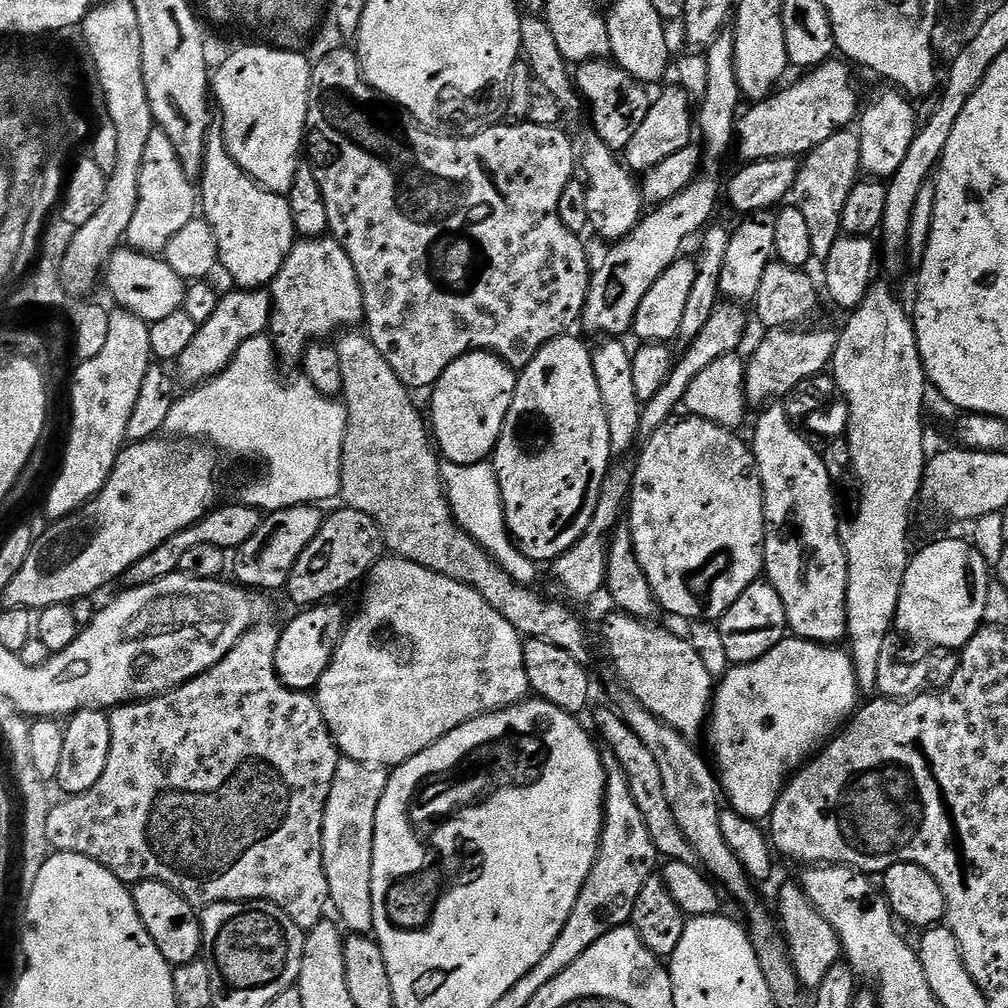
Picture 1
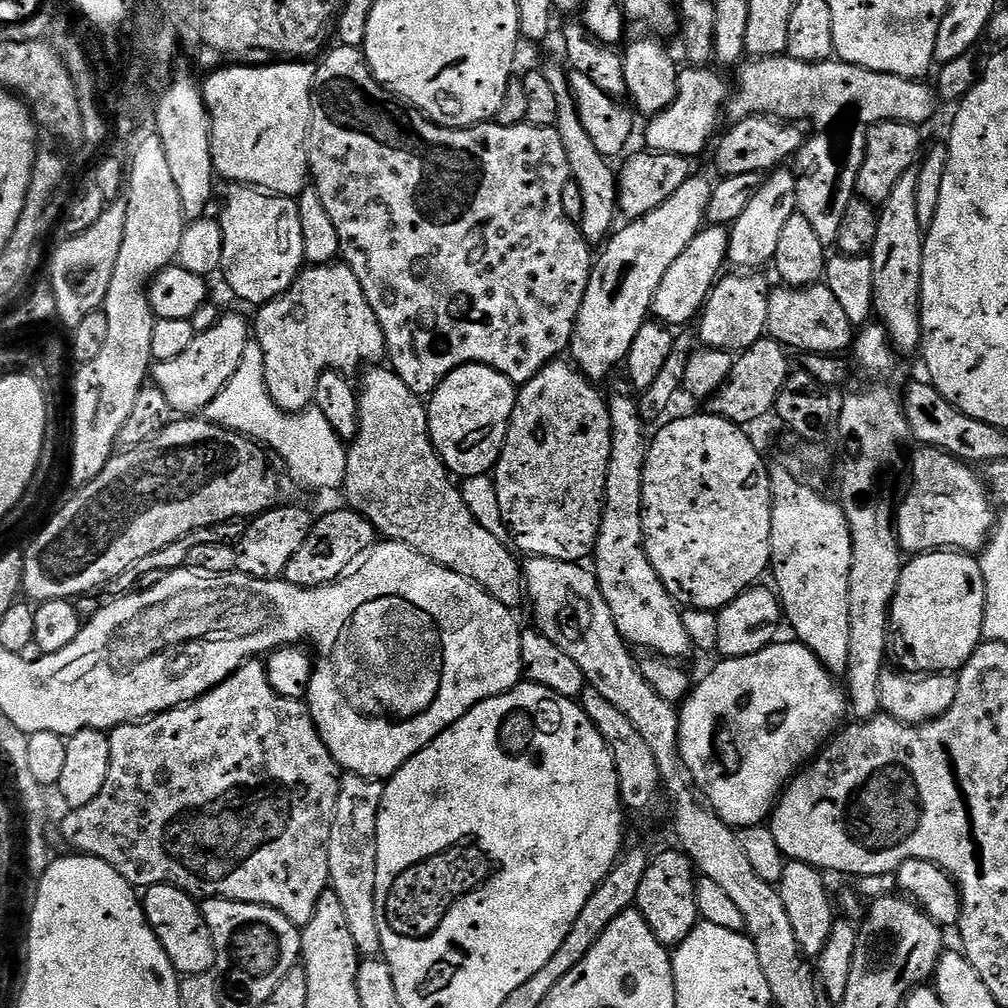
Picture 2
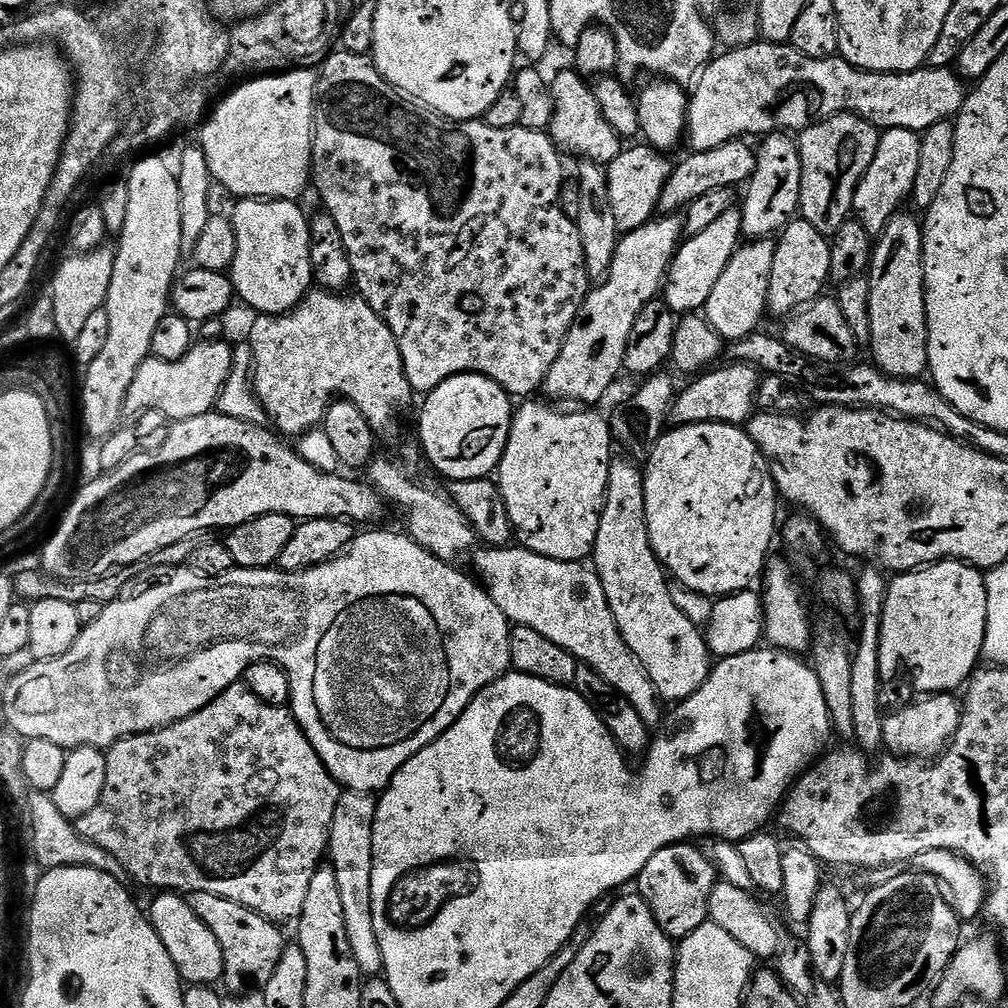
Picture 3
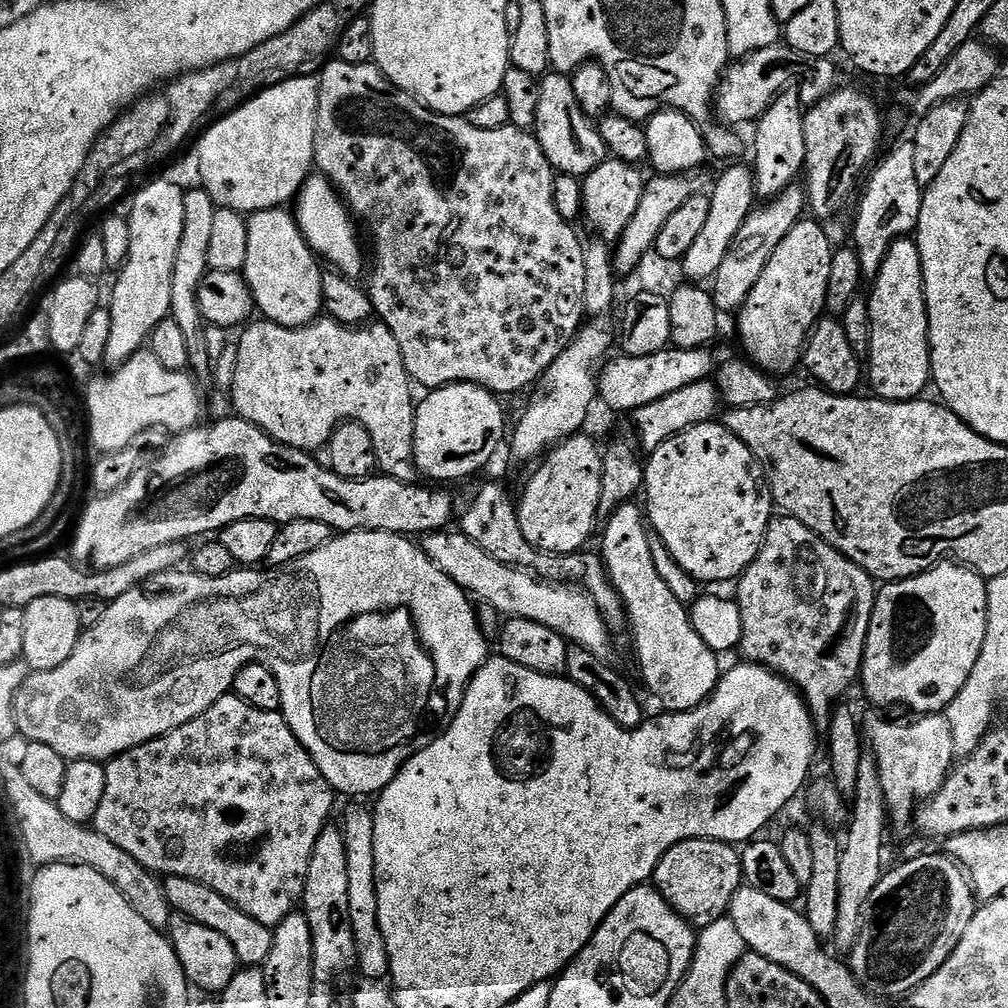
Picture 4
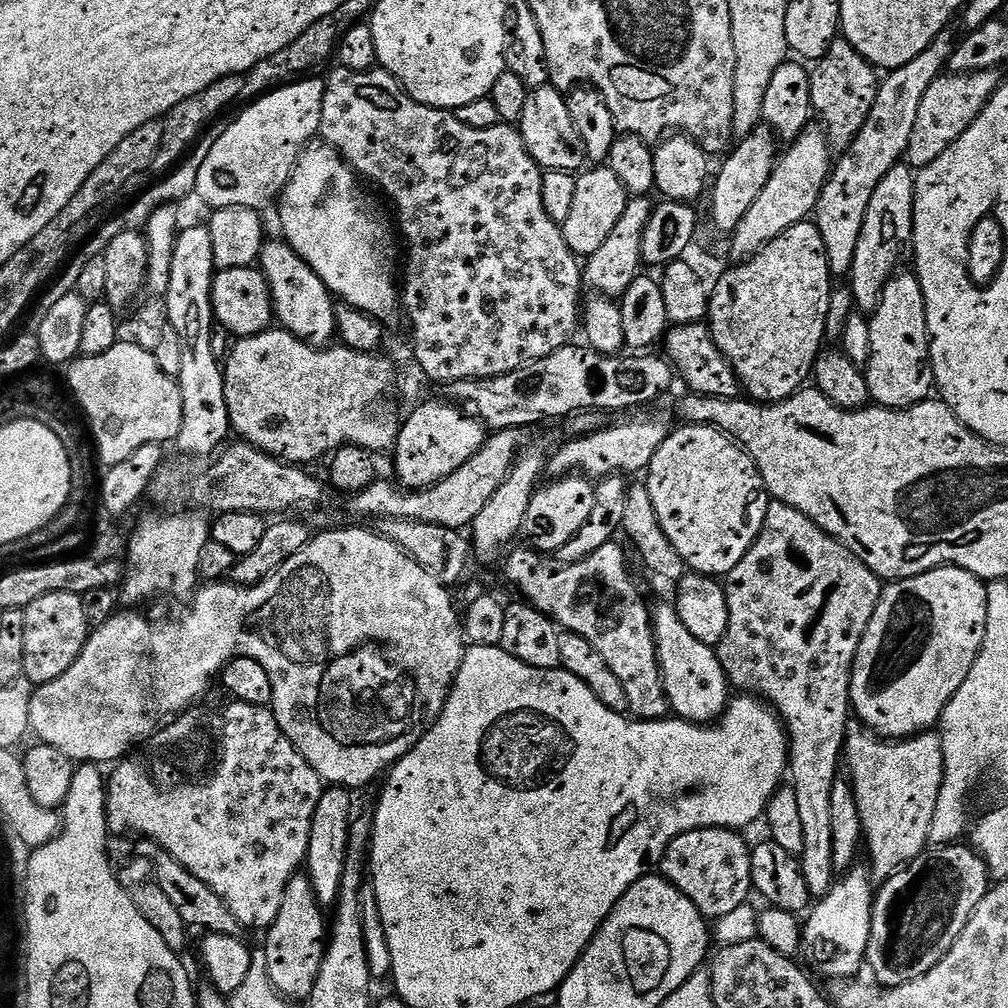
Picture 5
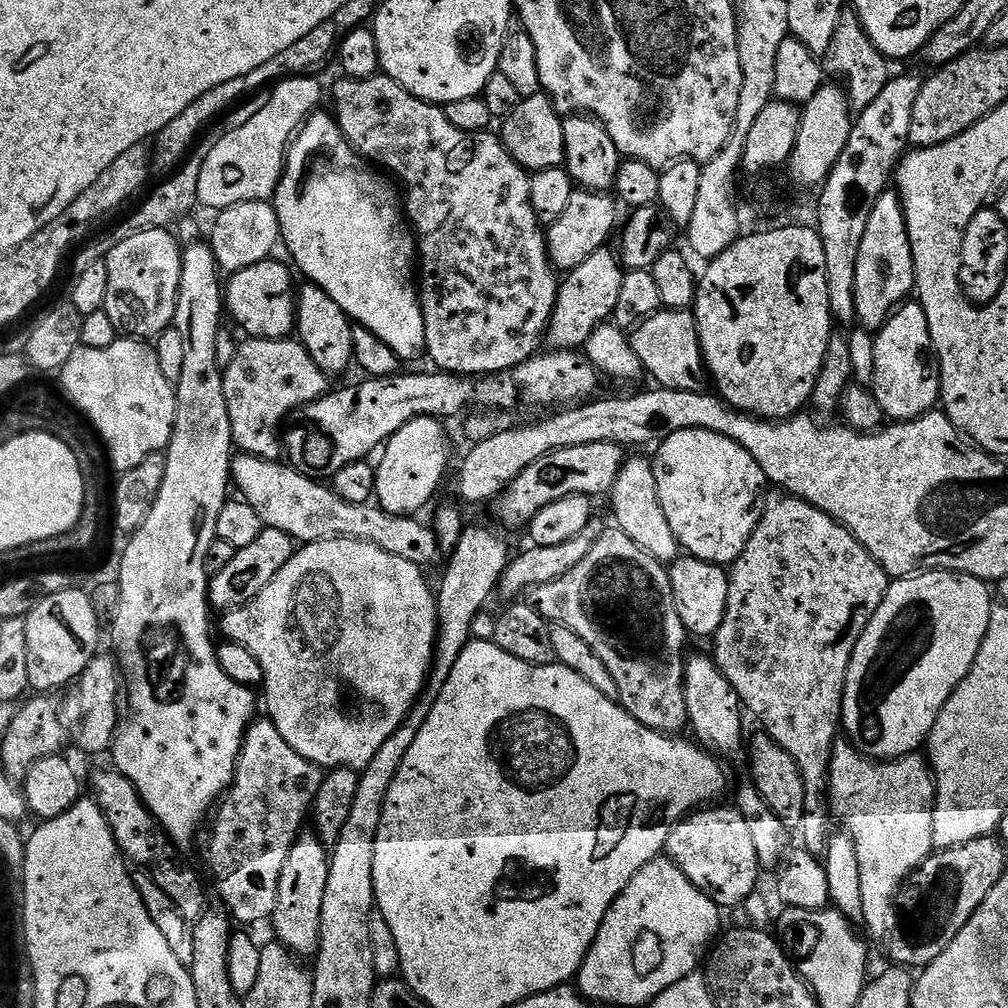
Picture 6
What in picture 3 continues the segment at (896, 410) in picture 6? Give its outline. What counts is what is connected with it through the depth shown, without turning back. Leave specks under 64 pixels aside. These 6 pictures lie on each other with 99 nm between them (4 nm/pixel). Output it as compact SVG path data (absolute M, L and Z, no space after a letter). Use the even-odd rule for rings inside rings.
M908 210L895 212L890 218L890 222L886 222L884 231L880 233L875 241L872 250L872 262L870 265L870 334L872 335L872 343L870 351L872 351L871 359L877 368L888 376L893 376L899 380L914 380L923 377L928 372L928 323L926 322L926 298L924 297L924 230L919 219L908 213Z

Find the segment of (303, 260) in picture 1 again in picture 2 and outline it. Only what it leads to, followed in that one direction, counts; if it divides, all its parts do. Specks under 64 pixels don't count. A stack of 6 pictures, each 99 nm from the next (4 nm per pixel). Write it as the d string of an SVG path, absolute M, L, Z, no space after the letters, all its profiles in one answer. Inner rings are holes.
M343 262L305 267L281 296L259 305L257 312L260 313L256 316L256 324L254 320L254 340L262 350L266 390L284 412L303 412L315 401L318 378L322 373L335 370L352 374L355 368L376 366L385 359L382 326L374 310L370 310L370 302L366 302L366 294L362 294L354 270Z

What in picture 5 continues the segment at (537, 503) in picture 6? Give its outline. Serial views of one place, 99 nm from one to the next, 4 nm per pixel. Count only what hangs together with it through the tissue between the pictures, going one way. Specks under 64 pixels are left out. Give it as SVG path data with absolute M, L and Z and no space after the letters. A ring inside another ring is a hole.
M660 416L632 420L629 424L612 424L609 428L601 426L587 436L569 439L569 444L562 445L557 452L555 449L548 458L547 475L552 478L563 478L579 474L585 478L599 478L629 474L628 472L647 473L658 446L666 442L673 430L674 424Z

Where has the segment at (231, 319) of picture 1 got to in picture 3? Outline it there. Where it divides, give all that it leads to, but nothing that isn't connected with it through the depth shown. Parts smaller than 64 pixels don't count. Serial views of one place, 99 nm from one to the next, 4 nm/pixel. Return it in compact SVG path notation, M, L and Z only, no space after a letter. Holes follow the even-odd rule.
M223 339L193 343L192 349L178 362L155 358L142 362L142 366L138 366L138 374L134 374L134 382L130 382L124 416L135 418L143 412L158 411L164 415L165 421L175 422L198 418L198 414L213 411L232 369L233 345L224 343Z

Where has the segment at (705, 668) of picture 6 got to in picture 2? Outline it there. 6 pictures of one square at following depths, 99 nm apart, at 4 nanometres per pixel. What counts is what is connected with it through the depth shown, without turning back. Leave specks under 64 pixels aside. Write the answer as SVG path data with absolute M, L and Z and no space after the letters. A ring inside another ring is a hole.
M616 392L607 397L610 414L610 462L606 470L606 490L604 491L604 513L600 516L600 529L596 535L594 553L594 571L596 581L602 590L602 598L606 598L606 606L610 606L610 614L614 614L614 626L618 626L620 637L627 640L633 649L645 648L648 654L655 654L669 662L684 662L694 649L690 642L690 634L686 634L686 626L682 626L681 609L671 594L662 586L662 578L658 578L658 570L650 562L644 549L644 531L642 530L642 478L648 457L649 437L644 437L646 422L640 416L640 406L635 395L627 396L624 392Z

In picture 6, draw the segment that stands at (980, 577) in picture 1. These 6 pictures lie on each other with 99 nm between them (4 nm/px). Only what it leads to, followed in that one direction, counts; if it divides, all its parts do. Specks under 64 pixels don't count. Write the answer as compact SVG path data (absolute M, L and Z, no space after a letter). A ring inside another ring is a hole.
M924 570L889 583L884 601L868 619L866 630L854 646L844 683L842 728L845 733L848 731L847 739L863 756L877 762L898 760L925 747L942 706L946 706L954 690L970 674L974 658L978 658L978 650L986 638L994 607L994 596L988 593L988 588L976 576L943 570Z

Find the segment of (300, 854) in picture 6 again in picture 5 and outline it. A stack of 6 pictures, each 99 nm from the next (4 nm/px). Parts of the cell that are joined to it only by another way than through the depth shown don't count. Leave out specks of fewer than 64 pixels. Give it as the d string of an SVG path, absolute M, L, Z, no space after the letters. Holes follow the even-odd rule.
M297 874L290 878L286 894L282 894L278 918L274 918L272 925L266 929L265 936L268 937L262 944L262 950L266 954L270 982L284 999L307 1001L318 982L318 970L322 970L326 947L326 914L314 894L314 886L310 886L307 874Z

